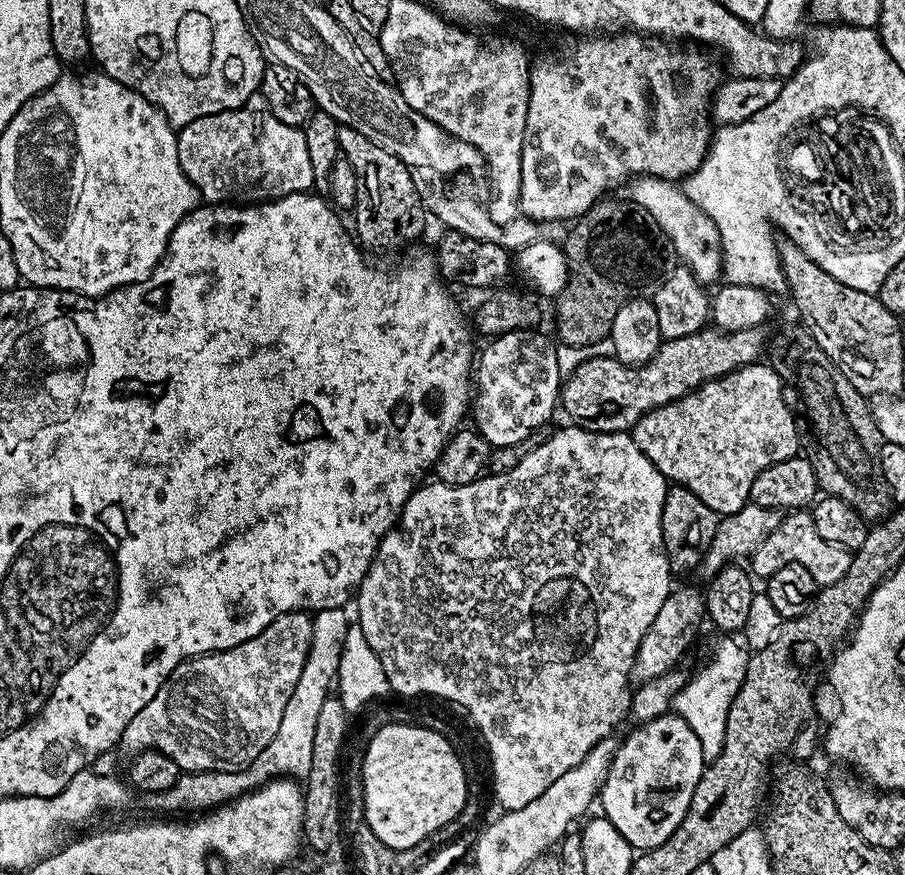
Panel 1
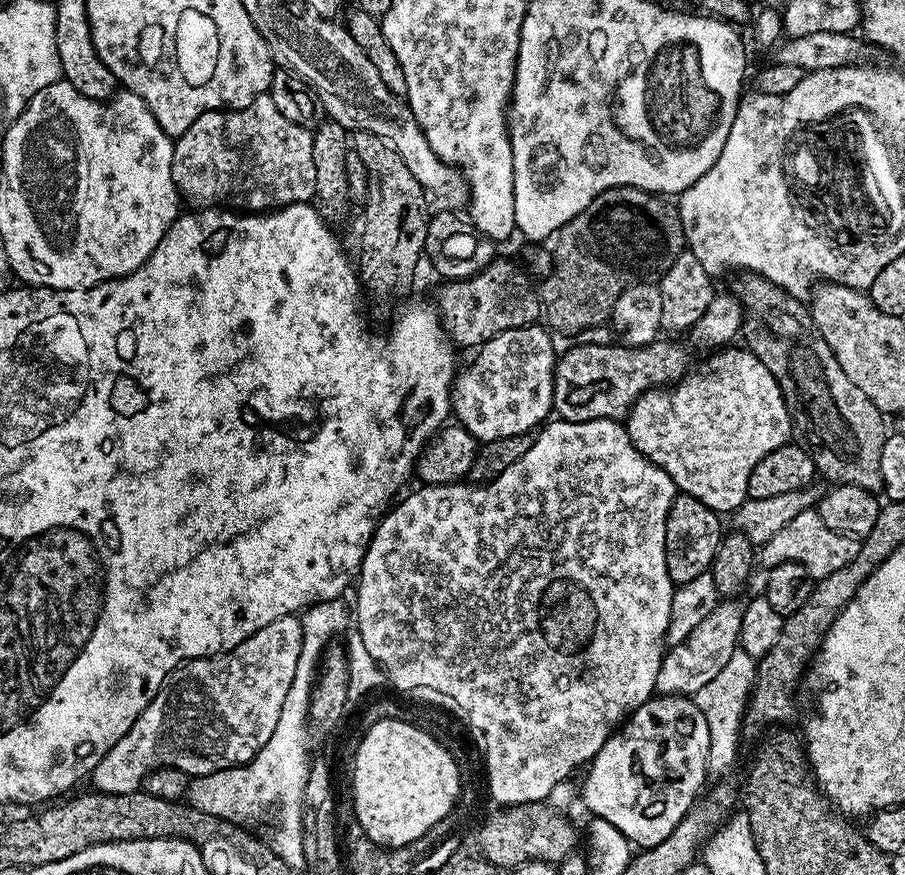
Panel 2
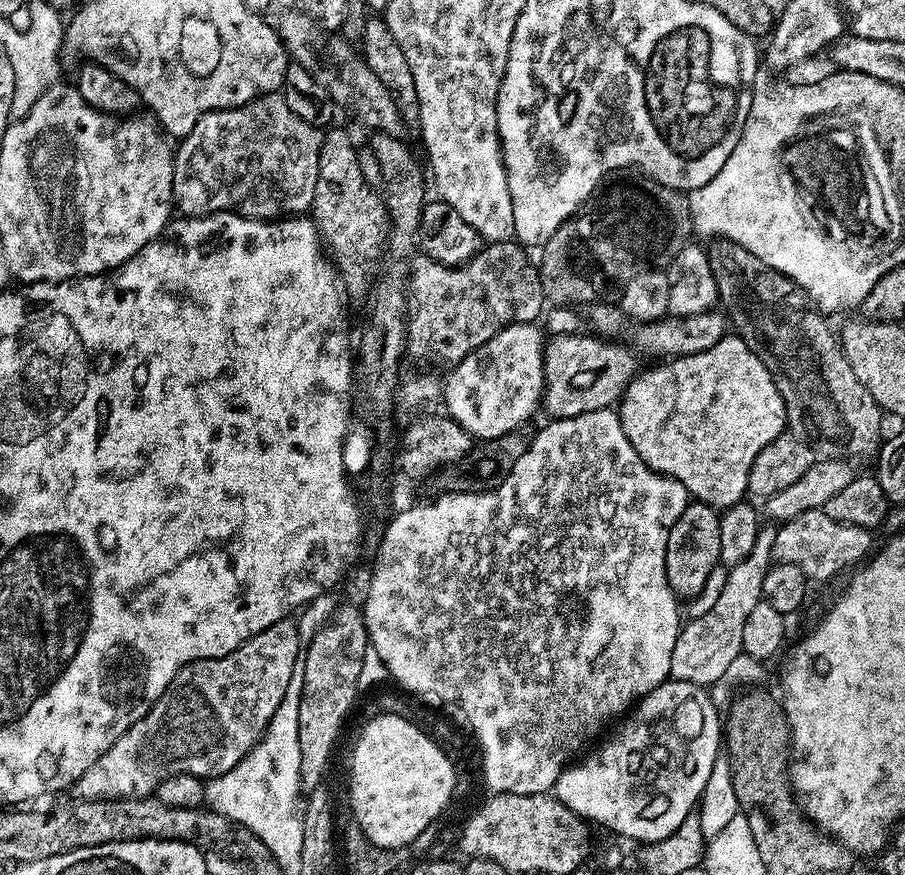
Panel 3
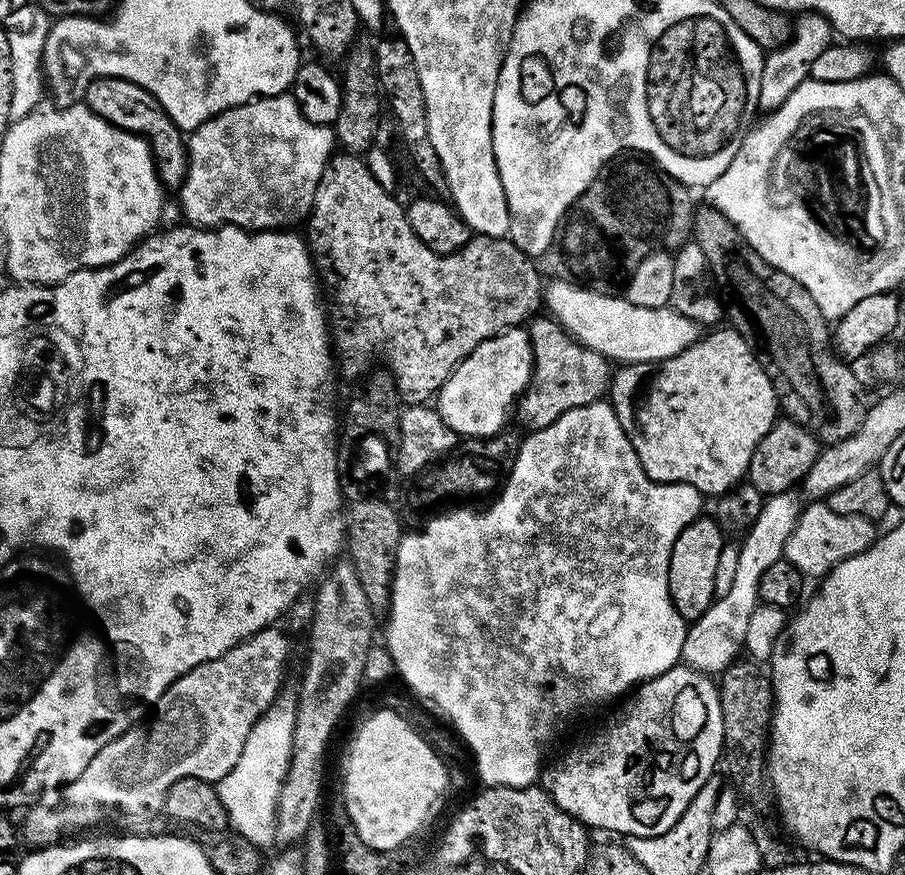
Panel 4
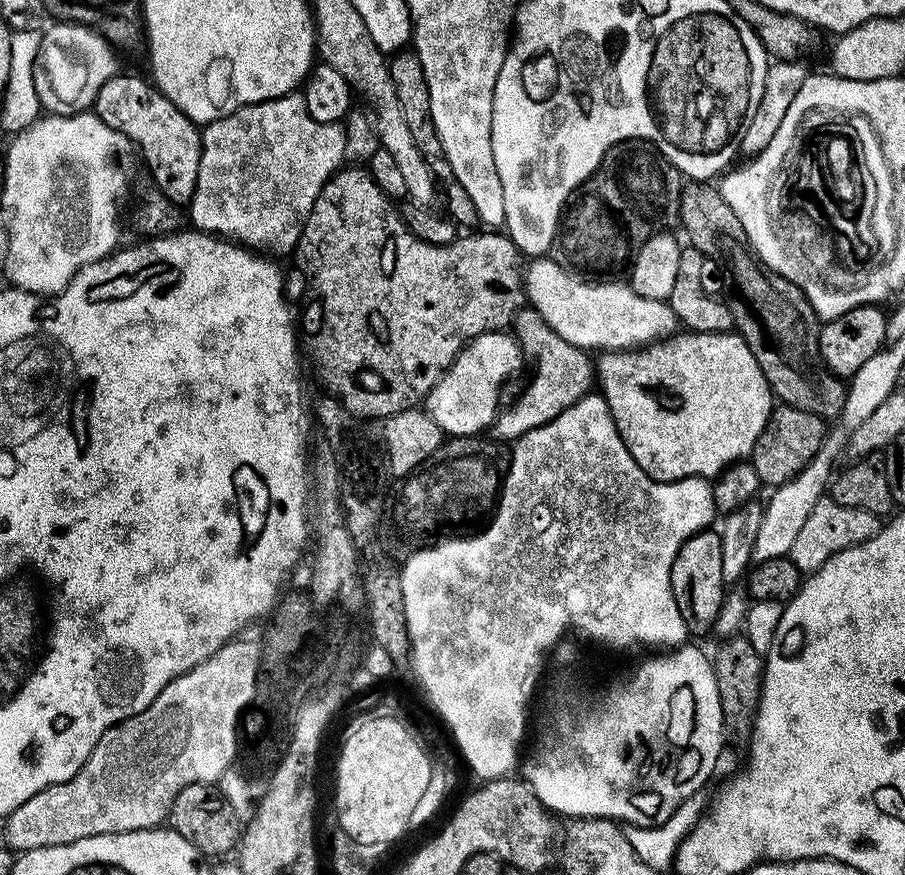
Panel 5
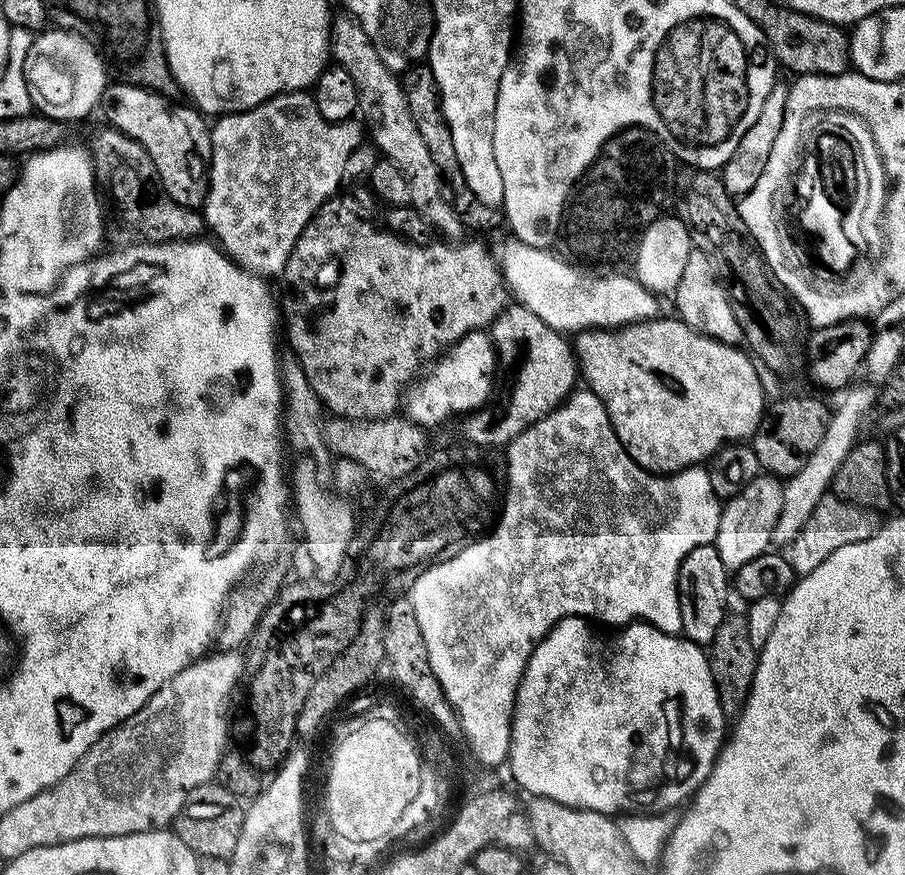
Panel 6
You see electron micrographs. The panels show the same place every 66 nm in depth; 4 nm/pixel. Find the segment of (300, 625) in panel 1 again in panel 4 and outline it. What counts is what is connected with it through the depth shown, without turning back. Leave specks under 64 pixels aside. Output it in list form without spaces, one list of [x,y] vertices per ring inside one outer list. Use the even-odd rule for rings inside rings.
[[[276,626],[263,628],[222,654],[222,658],[214,658],[182,674],[182,678],[164,691],[147,719],[133,724],[118,738],[106,742],[106,746],[90,758],[90,766],[86,766],[78,778],[61,784],[59,788],[39,793],[35,801],[37,804],[24,816],[23,837],[25,834],[34,846],[55,846],[71,837],[68,836],[71,832],[92,828],[119,816],[141,818],[159,813],[164,807],[164,797],[178,778],[202,778],[215,782],[230,774],[230,770],[234,770],[234,762],[238,762],[238,754],[242,754],[242,746],[246,746],[246,738],[254,722],[272,705],[282,687],[280,679],[284,676],[284,663],[288,660],[288,640],[278,629]]]

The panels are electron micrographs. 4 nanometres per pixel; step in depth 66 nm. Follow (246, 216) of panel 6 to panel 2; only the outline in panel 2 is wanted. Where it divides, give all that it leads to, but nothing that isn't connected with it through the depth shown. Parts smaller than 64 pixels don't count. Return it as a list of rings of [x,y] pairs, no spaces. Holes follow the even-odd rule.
[[[271,94],[255,96],[245,108],[202,114],[181,136],[175,137],[172,177],[181,197],[200,210],[227,206],[244,214],[264,214],[291,204],[307,204],[316,194],[312,132],[290,122],[290,118],[282,118]]]

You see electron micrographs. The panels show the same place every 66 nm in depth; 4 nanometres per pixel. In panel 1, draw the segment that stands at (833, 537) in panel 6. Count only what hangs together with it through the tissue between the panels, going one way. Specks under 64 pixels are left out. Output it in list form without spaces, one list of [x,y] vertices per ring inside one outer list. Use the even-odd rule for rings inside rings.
[[[796,510],[785,515],[781,519],[778,530],[774,530],[774,534],[770,534],[770,538],[766,538],[766,542],[762,542],[762,546],[758,546],[758,550],[752,552],[750,572],[753,577],[767,578],[782,567],[798,563],[813,575],[817,586],[823,586],[830,582],[838,582],[838,578],[846,574],[851,561],[852,552],[849,549],[843,548],[841,544],[835,544],[832,540],[827,540],[818,530],[818,526],[814,526],[811,511]]]

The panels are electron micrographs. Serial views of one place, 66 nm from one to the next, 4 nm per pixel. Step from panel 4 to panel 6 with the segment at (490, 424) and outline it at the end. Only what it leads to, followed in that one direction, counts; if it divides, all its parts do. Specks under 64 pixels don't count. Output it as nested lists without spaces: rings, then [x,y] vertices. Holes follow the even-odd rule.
[[[484,330],[468,332],[457,344],[453,344],[451,348],[447,349],[423,373],[419,383],[411,389],[406,400],[406,408],[408,404],[406,415],[421,428],[432,430],[435,424],[440,424],[443,420],[450,419],[451,416],[459,417],[461,414],[485,407],[493,395],[492,384],[494,388],[497,376],[498,357],[496,348],[492,344],[491,335]]]

